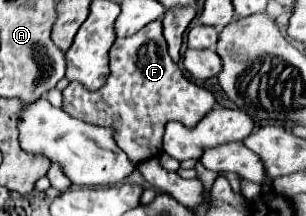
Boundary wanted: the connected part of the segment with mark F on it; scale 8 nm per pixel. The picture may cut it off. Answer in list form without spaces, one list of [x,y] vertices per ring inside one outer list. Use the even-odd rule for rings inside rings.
[[[160,20],[148,24],[134,36],[116,38],[110,50],[110,70],[112,72],[106,84],[96,92],[86,90],[78,82],[70,82],[62,92],[64,110],[90,124],[114,126],[118,146],[134,164],[162,154],[162,134],[166,122],[178,120],[186,126],[194,126],[216,104],[214,94],[188,80],[180,66],[170,58]]]

